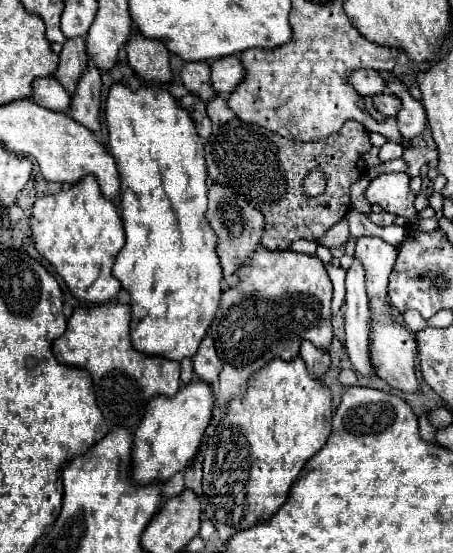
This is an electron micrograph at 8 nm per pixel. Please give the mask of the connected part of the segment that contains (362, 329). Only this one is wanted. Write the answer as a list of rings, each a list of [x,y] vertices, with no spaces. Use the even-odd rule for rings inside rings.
[[[354,261],[346,275],[346,305],[344,305],[346,353],[354,369],[362,375],[374,375],[368,353],[368,317],[370,309],[364,287],[364,269],[358,261]]]

